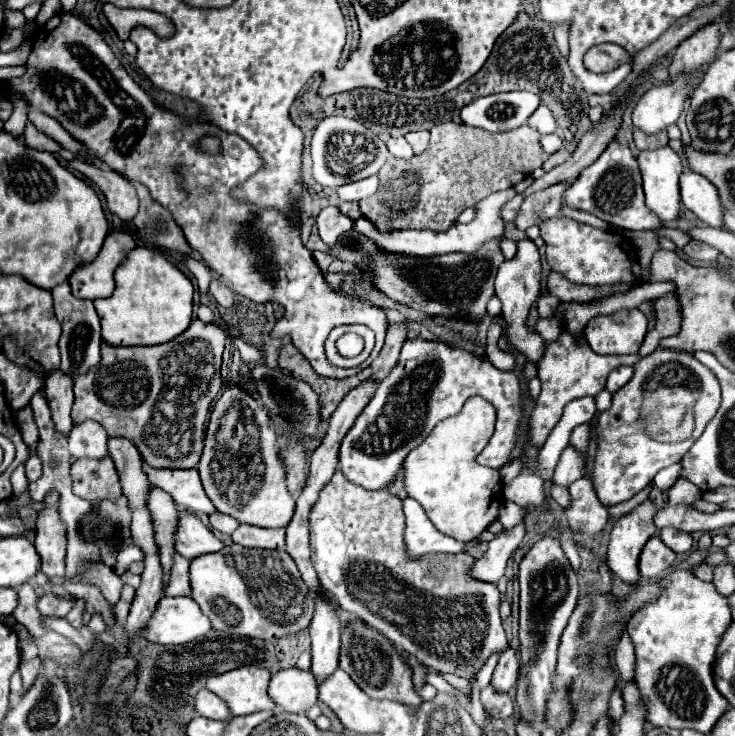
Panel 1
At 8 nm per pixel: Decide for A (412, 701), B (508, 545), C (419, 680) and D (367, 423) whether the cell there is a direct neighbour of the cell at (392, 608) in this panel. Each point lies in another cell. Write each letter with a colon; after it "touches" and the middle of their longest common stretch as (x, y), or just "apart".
A: touches (383, 634)
B: touches (479, 579)
C: touches (415, 658)
D: touches (357, 483)

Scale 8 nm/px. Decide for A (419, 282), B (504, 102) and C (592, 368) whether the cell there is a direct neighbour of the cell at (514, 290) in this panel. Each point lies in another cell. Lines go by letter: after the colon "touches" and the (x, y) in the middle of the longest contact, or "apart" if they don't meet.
A: touches (496, 276)
B: apart
C: touches (543, 354)

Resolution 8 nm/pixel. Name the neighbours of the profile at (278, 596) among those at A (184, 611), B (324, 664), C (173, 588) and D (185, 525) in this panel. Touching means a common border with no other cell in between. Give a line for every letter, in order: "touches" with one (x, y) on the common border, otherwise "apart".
A: touches (201, 610)
B: touches (313, 613)
C: touches (189, 577)
D: touches (205, 553)

